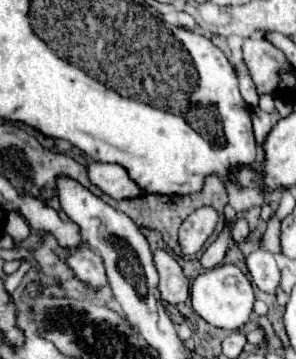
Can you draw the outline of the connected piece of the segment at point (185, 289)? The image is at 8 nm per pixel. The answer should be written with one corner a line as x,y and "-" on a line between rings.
155,250
155,266
159,272
159,290
161,298
169,304
181,304
189,298
189,280
185,278
177,258
169,252

